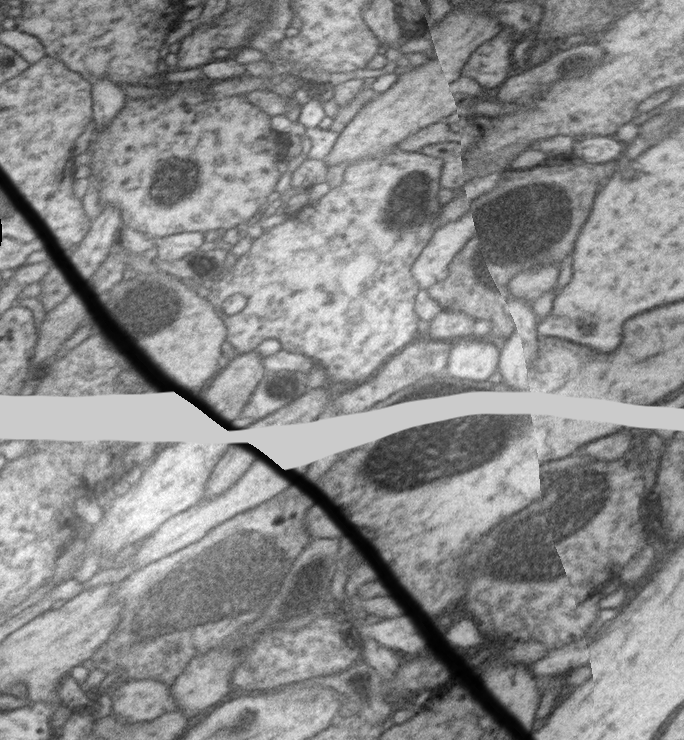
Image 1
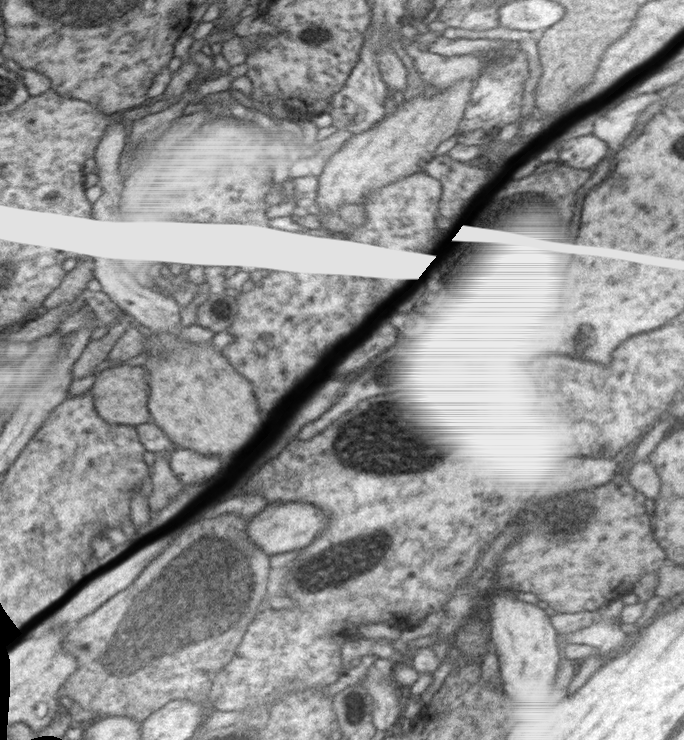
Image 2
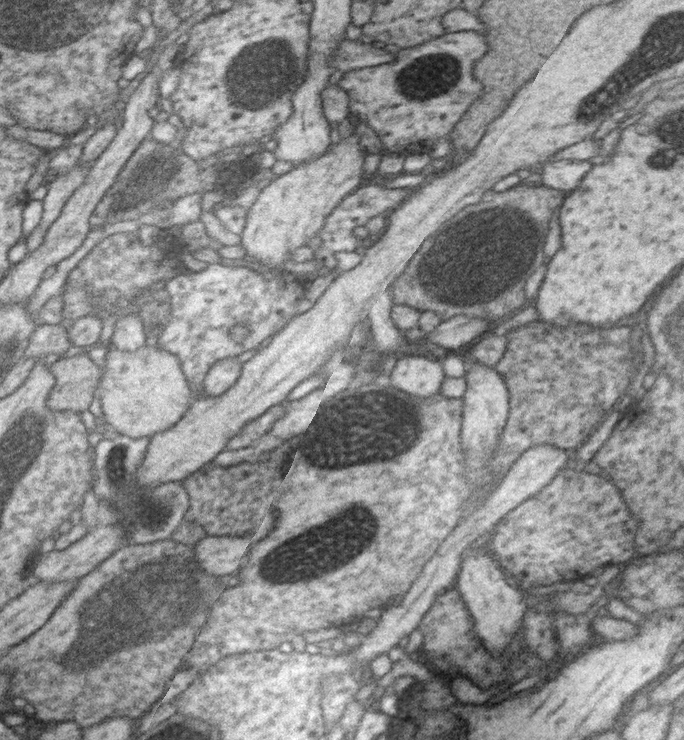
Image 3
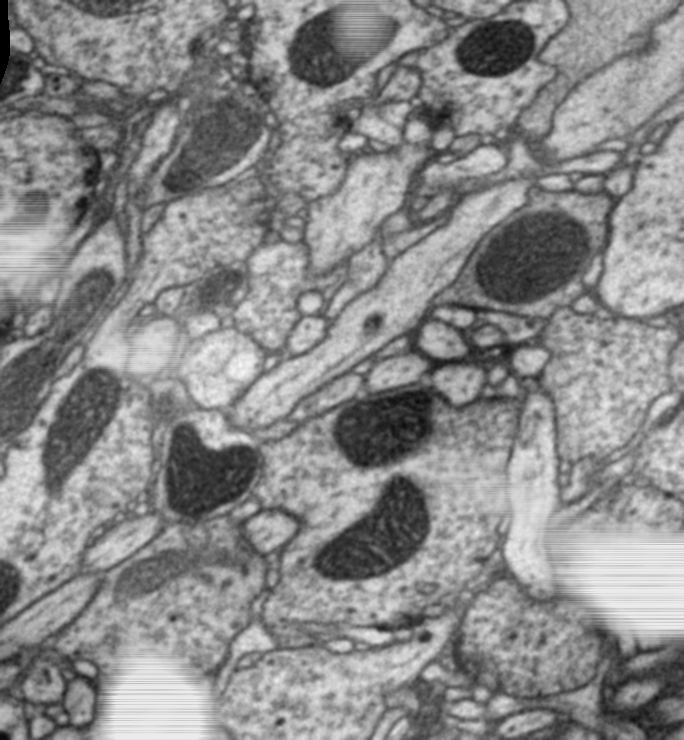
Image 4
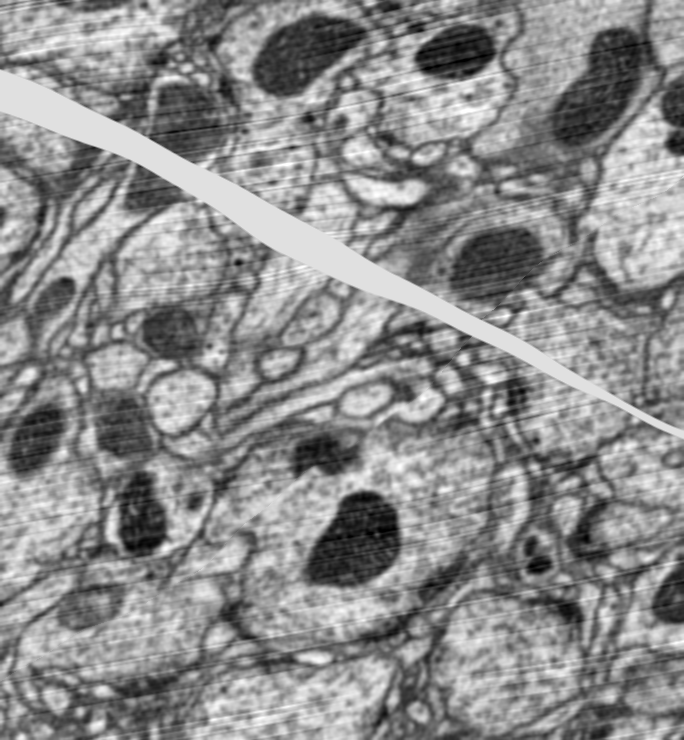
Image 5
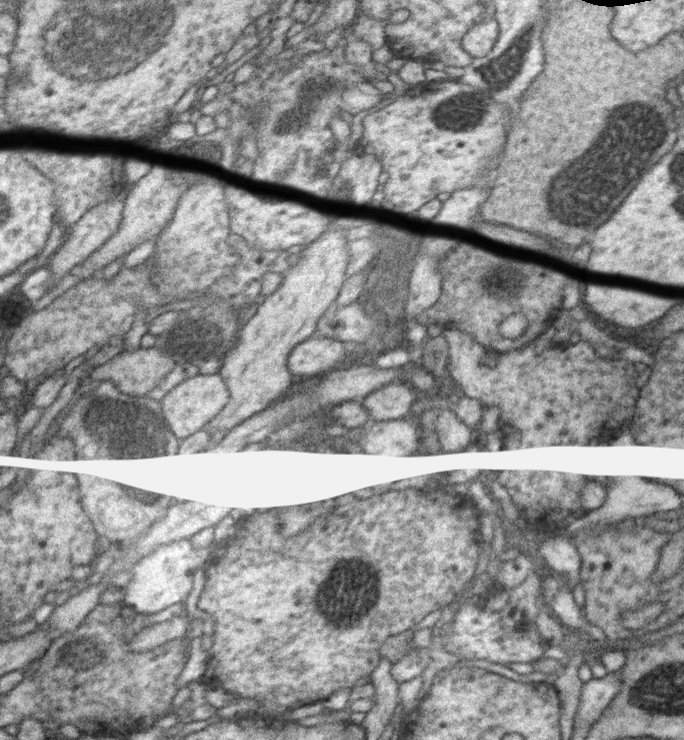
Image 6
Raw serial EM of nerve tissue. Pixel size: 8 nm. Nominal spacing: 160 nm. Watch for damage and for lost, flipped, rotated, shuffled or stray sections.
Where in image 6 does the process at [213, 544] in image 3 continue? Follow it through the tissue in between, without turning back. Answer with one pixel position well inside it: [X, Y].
[150, 637]

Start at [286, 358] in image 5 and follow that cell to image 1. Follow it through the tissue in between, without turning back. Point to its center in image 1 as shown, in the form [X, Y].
[231, 389]

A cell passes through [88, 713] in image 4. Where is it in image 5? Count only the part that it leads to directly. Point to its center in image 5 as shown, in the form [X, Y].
[58, 699]

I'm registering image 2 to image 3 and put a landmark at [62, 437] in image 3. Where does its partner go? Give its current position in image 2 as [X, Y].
[117, 446]

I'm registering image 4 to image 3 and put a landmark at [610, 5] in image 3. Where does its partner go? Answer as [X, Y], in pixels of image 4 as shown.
[670, 2]

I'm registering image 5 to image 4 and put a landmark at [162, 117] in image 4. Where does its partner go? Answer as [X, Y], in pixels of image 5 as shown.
[131, 117]

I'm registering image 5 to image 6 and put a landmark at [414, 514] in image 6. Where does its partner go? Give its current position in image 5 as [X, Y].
[422, 465]

